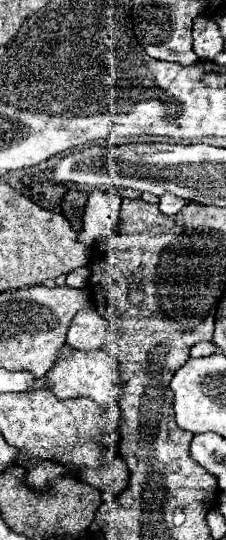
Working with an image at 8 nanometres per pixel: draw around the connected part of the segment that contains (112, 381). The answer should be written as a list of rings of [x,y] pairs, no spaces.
[[[104,349],[96,351],[74,351],[68,359],[58,361],[48,373],[48,389],[54,391],[56,397],[90,397],[98,405],[108,405],[112,401],[120,401],[120,385],[118,381],[118,361],[106,353]]]

